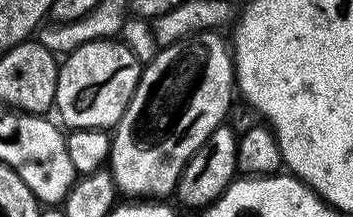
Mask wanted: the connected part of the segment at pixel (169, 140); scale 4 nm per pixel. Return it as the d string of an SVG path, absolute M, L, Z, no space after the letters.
M212 29L203 31L202 34L193 34L189 38L181 38L175 44L160 47L157 55L147 63L144 63L141 79L135 88L135 92L131 96L131 100L127 104L127 108L123 112L123 116L117 121L115 129L111 134L111 145L109 147L109 160L107 169L112 174L118 191L122 195L130 194L133 200L165 200L165 198L174 193L177 189L177 181L183 172L183 168L187 164L187 160L191 160L191 156L195 156L195 152L205 143L207 136L211 136L211 132L215 132L215 128L219 128L226 121L225 118L229 114L229 109L233 106L233 94L235 98L235 71L233 68L233 52L228 41L225 42L220 38L220 33L214 32Z

